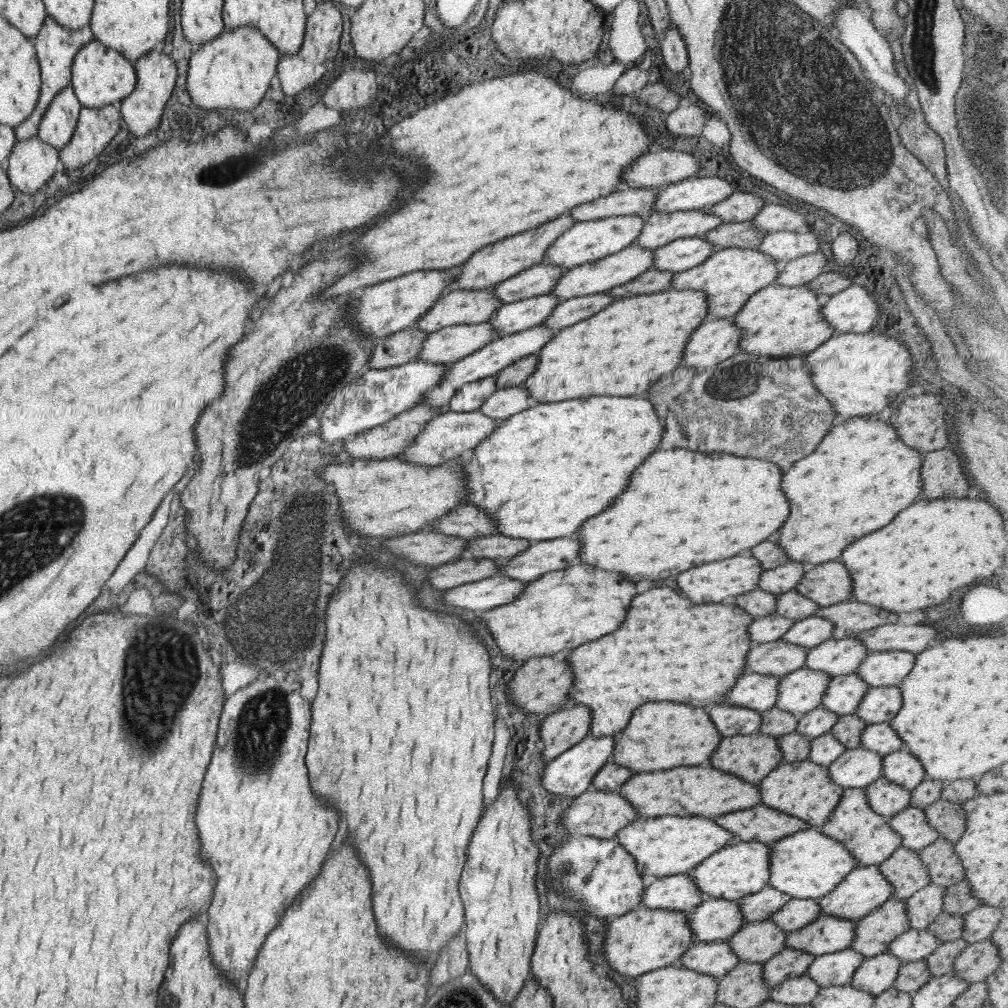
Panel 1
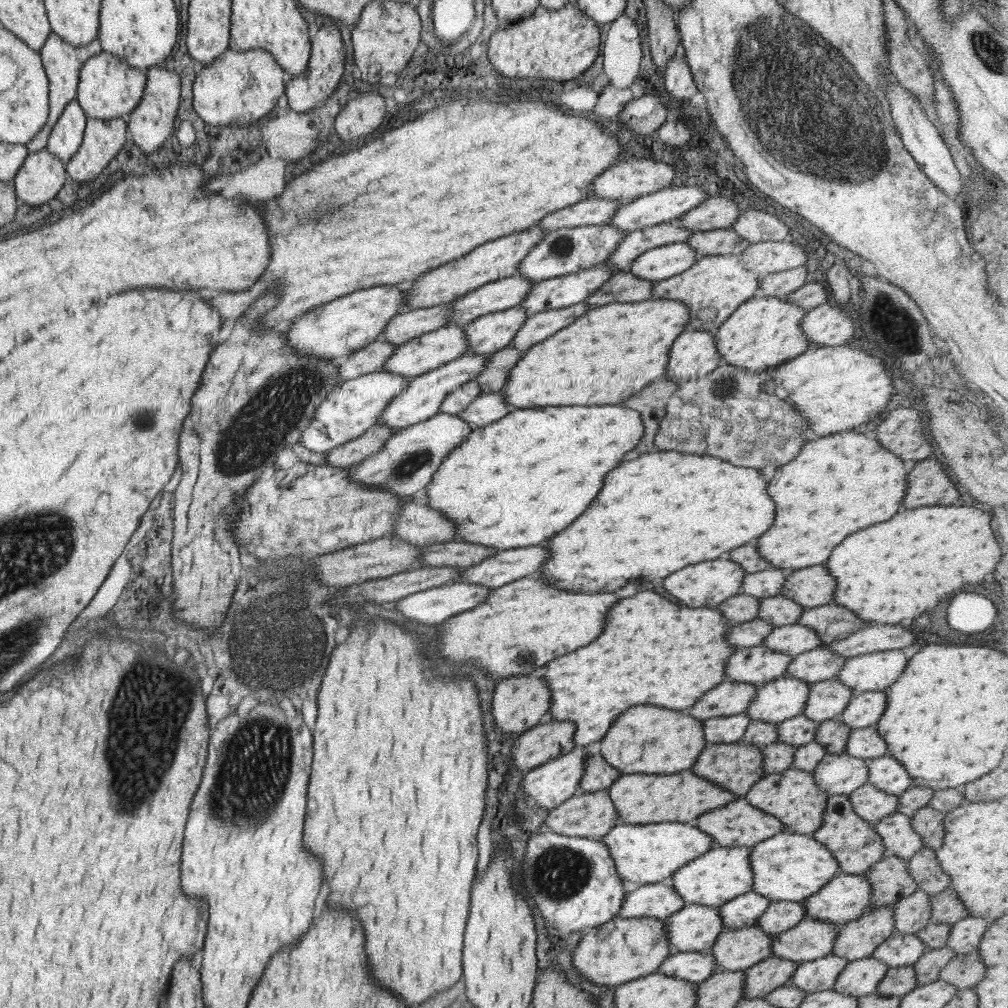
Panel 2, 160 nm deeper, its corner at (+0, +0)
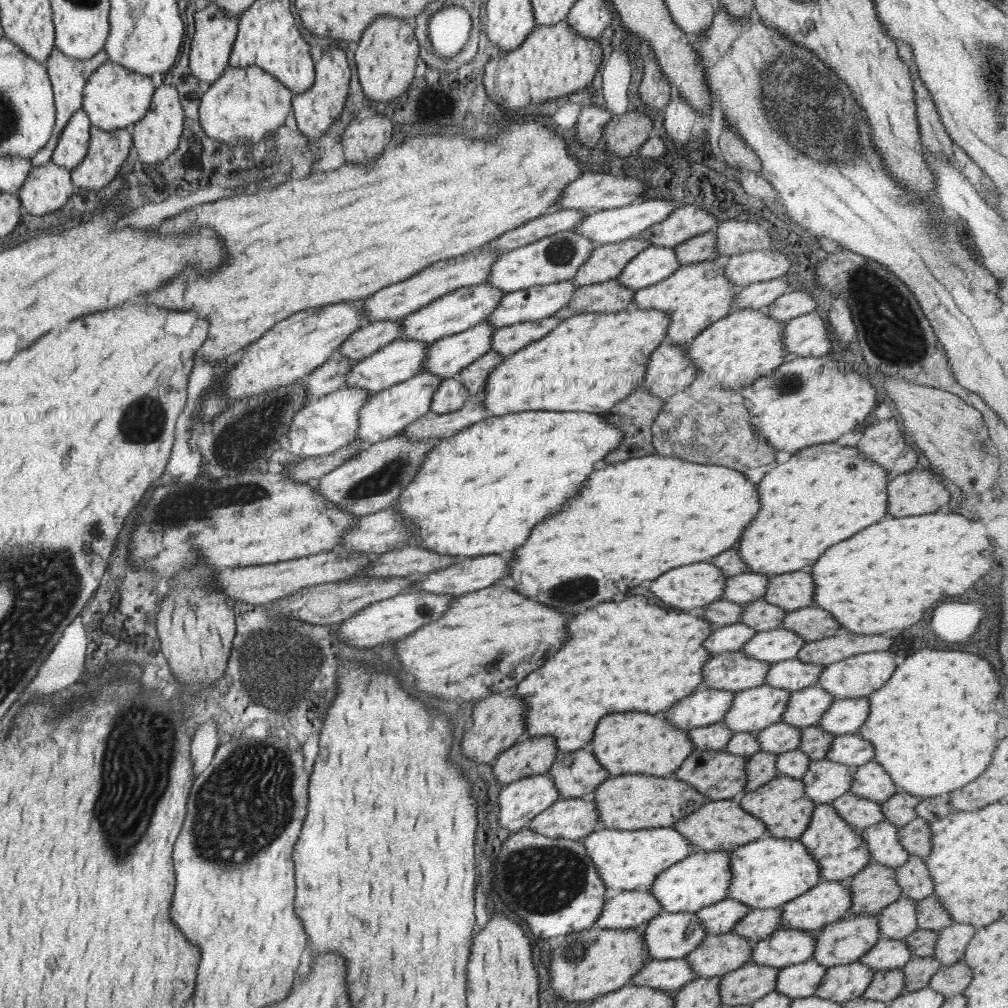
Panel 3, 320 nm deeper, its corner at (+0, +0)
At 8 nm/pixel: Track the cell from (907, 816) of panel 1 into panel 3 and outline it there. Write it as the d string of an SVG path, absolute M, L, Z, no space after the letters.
M883 820L859 832L869 851L870 862L896 869L907 860L908 852L898 842L897 829L894 824Z

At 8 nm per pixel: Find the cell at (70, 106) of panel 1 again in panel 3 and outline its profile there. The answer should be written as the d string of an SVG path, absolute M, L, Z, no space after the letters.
M81 108L71 115L70 122L63 127L52 160L55 164L73 170L86 156L90 142L90 119Z

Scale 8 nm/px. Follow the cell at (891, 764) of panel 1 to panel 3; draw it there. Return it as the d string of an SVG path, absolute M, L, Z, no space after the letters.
M874 760L856 766L849 792L873 802L882 803L897 792L891 777Z

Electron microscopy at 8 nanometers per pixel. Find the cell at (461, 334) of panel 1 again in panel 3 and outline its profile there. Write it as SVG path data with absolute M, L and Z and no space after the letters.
M400 340L388 342L385 346L379 348L365 358L361 358L357 363L353 363L349 372L345 375L344 386L352 388L364 388L370 392L376 393L384 388L389 388L394 384L403 382L411 378L417 372L421 372L420 366L426 348L430 345L427 342L419 342L418 340Z

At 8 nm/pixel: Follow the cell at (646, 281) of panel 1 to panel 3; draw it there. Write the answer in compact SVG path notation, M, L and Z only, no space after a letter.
M618 279L580 286L571 293L567 304L552 315L562 321L587 312L619 312L631 307L634 292L619 284Z

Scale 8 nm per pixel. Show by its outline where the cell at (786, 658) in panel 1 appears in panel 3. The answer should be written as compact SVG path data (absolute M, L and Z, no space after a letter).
M741 650L712 654L702 666L702 682L706 688L739 692L764 682L768 662L747 658Z

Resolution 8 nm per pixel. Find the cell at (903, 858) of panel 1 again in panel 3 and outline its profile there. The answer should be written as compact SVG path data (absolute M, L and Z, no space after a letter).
M869 862L846 881L850 892L849 916L873 915L901 898L894 869Z

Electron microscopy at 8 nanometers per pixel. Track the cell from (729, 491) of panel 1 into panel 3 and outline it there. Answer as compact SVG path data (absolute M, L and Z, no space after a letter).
M656 454L629 458L593 470L581 488L579 496L569 500L563 510L551 518L535 524L524 543L509 553L509 572L503 578L504 583L529 600L547 604L559 612L563 612L565 606L565 614L581 612L583 608L609 600L613 594L623 594L627 588L637 586L637 578L639 582L653 580L669 568L717 556L737 542L741 530L757 512L753 484L735 469L694 464Z

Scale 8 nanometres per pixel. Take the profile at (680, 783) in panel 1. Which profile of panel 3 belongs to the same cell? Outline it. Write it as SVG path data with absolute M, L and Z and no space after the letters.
M617 775L602 780L589 796L596 808L599 826L605 829L639 830L671 827L707 802L693 787L671 776Z

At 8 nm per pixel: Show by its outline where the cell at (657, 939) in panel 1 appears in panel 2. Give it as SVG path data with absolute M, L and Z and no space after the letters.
M615 916L608 922L582 932L571 952L571 966L583 981L607 987L643 978L670 955L665 922L650 917L623 918Z

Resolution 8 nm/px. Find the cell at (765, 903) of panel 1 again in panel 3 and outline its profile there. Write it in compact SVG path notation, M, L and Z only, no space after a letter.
M724 898L694 913L699 917L707 935L723 935L730 933L732 927L745 916L749 909L751 908L736 900Z

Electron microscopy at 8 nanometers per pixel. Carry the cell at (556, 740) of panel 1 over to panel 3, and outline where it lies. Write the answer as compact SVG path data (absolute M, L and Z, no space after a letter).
M552 736L523 737L491 763L494 780L503 785L545 773L559 756Z

